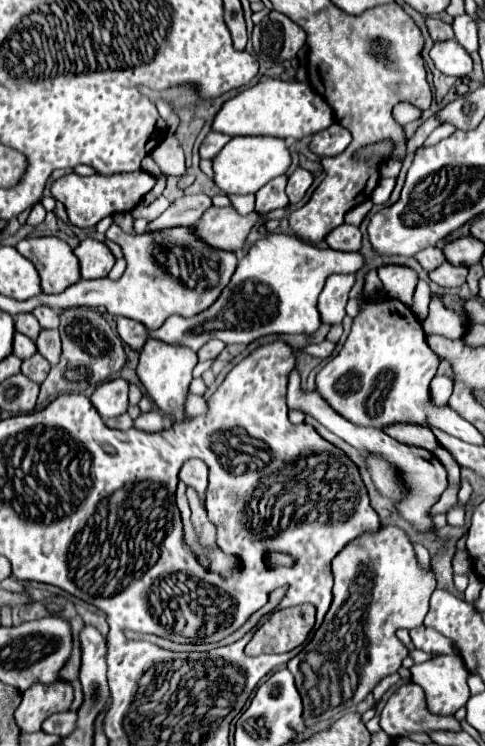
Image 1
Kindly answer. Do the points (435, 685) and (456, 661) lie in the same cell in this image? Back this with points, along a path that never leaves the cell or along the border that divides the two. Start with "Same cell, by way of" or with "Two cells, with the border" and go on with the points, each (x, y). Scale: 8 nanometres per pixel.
Same cell, by way of (447, 674)

